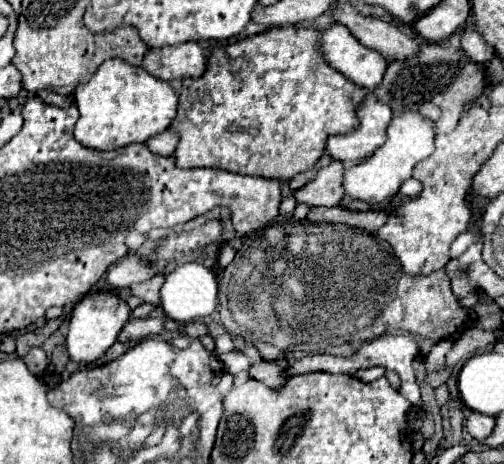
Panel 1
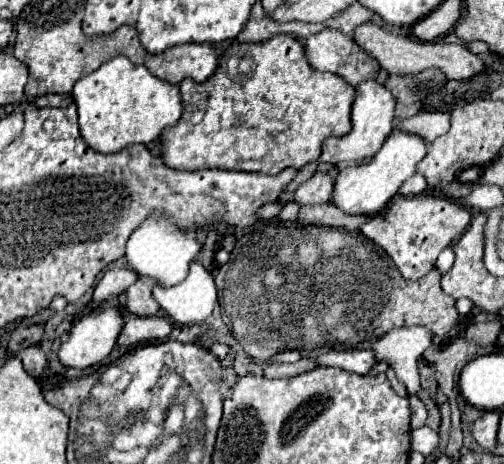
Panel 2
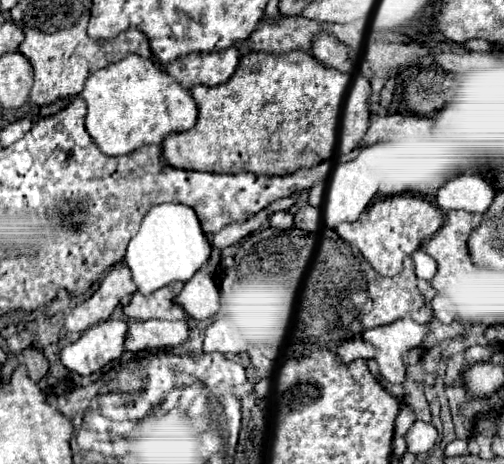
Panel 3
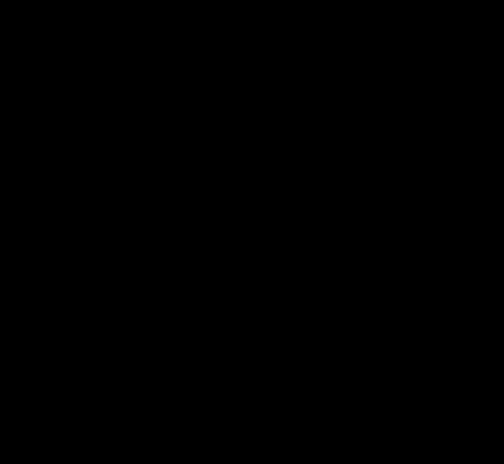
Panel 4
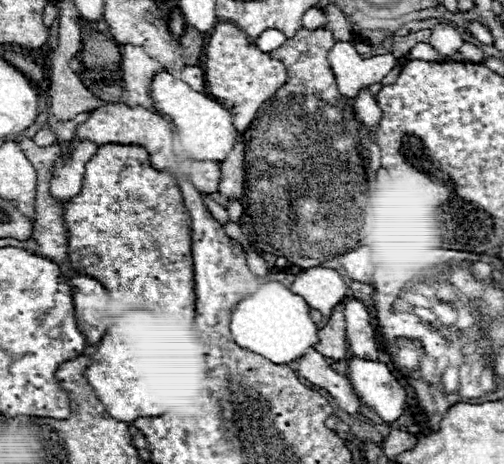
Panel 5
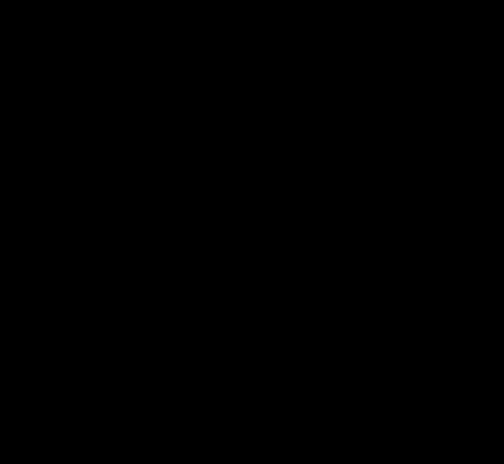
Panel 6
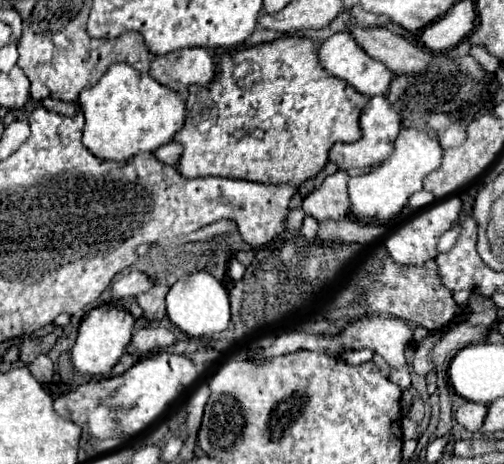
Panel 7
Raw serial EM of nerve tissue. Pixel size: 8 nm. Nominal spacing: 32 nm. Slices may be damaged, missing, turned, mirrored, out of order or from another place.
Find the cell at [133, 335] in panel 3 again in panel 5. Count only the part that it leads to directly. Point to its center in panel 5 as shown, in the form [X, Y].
[361, 341]

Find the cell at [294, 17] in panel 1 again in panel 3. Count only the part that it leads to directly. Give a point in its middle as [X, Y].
[345, 2]

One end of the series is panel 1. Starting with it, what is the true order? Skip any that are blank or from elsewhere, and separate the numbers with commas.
1, 7, 2, 5, 3

